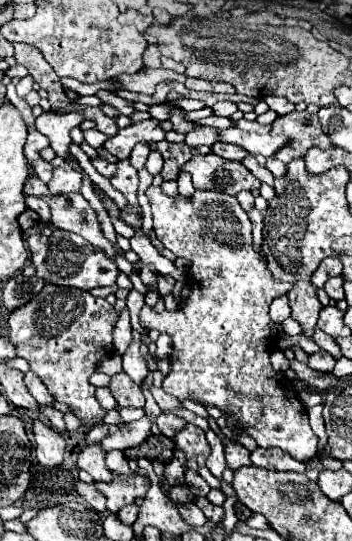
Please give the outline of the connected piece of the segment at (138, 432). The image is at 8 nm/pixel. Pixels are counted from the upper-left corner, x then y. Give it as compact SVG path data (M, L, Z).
M142 417L138 421L126 423L120 427L116 435L106 435L102 439L102 447L104 451L112 451L112 449L128 449L132 445L138 445L142 443L142 439L146 439L146 435L150 435L150 427L152 427L150 417Z

